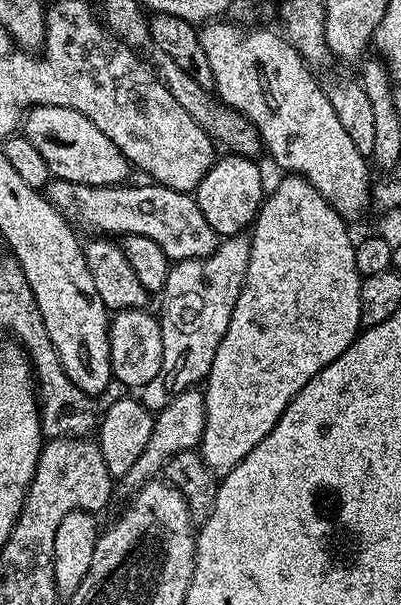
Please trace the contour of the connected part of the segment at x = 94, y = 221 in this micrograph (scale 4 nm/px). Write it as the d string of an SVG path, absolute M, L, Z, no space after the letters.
M52 178L45 188L45 196L71 225L80 223L85 230L95 231L91 233L110 233L115 237L149 237L149 241L157 241L157 245L161 245L172 261L200 259L219 248L221 236L211 228L209 221L205 221L205 217L201 217L194 194L158 185L131 186L90 187Z

